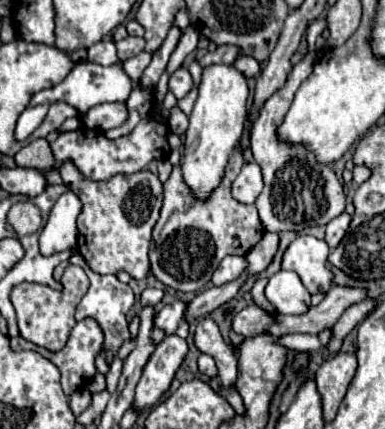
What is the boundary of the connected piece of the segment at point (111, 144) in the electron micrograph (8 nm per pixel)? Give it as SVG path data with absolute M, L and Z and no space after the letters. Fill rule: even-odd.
M152 117L142 119L136 129L130 135L124 135L116 141L110 141L102 135L98 129L82 127L78 131L62 133L54 143L52 149L68 149L68 153L62 153L62 159L72 159L78 171L92 181L108 181L112 175L118 173L136 173L142 171L152 159L162 159L166 155L166 135L170 133L168 125L162 121L156 121Z

